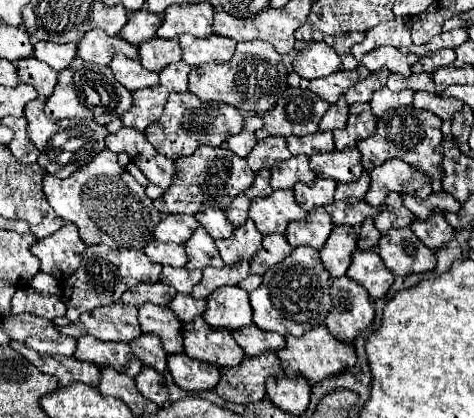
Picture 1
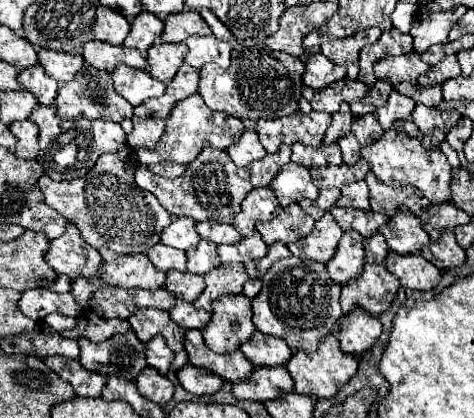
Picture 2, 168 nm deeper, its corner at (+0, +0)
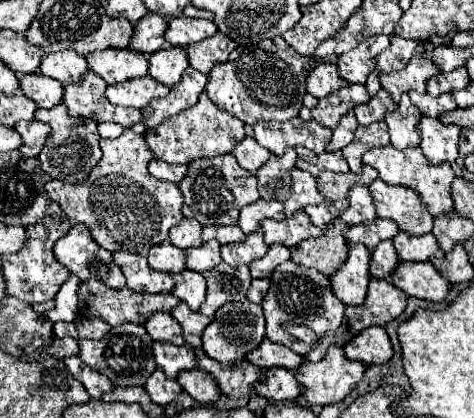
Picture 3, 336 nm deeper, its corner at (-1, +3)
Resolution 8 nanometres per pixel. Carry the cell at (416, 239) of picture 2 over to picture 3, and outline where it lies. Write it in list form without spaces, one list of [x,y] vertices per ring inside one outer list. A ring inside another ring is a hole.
[[[399,231],[393,237],[393,245],[397,249],[399,259],[405,259],[405,261],[429,261],[429,257],[433,257],[433,255],[435,257],[443,255],[431,233],[427,233],[427,235],[409,235],[409,233]]]

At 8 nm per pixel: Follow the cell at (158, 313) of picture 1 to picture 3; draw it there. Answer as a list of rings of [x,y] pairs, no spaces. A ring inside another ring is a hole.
[[[163,311],[153,313],[147,321],[145,321],[145,329],[147,333],[155,339],[155,341],[169,341],[173,345],[183,345],[183,337],[181,337],[181,327],[179,323]]]

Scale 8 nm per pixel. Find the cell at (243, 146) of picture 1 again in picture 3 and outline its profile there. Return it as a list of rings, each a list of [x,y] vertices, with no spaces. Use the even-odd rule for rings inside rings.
[[[245,137],[241,143],[237,143],[237,145],[233,147],[231,153],[235,155],[237,163],[239,163],[243,169],[251,171],[251,173],[255,173],[255,171],[271,157],[271,153],[269,153],[265,147],[257,145],[253,137]]]

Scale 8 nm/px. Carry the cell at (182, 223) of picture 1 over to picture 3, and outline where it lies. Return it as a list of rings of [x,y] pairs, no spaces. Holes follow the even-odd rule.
[[[181,219],[181,223],[169,231],[169,241],[179,249],[199,247],[203,243],[201,241],[201,223],[197,223],[195,219]]]

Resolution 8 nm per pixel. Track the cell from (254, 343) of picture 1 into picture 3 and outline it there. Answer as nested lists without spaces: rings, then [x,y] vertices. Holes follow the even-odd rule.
[[[263,339],[261,345],[251,351],[247,355],[247,359],[261,367],[261,369],[269,369],[269,367],[287,367],[287,369],[295,369],[301,365],[303,357],[297,355],[295,351],[291,351],[289,347],[281,345],[281,343],[273,343],[269,339]]]

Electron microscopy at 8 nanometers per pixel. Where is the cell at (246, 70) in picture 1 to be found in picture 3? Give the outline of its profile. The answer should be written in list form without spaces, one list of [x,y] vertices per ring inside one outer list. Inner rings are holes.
[[[281,37],[263,39],[261,43],[239,45],[225,63],[217,63],[211,69],[205,93],[221,109],[239,117],[247,125],[257,121],[289,121],[301,105],[307,81],[307,71],[313,61],[293,51]]]

